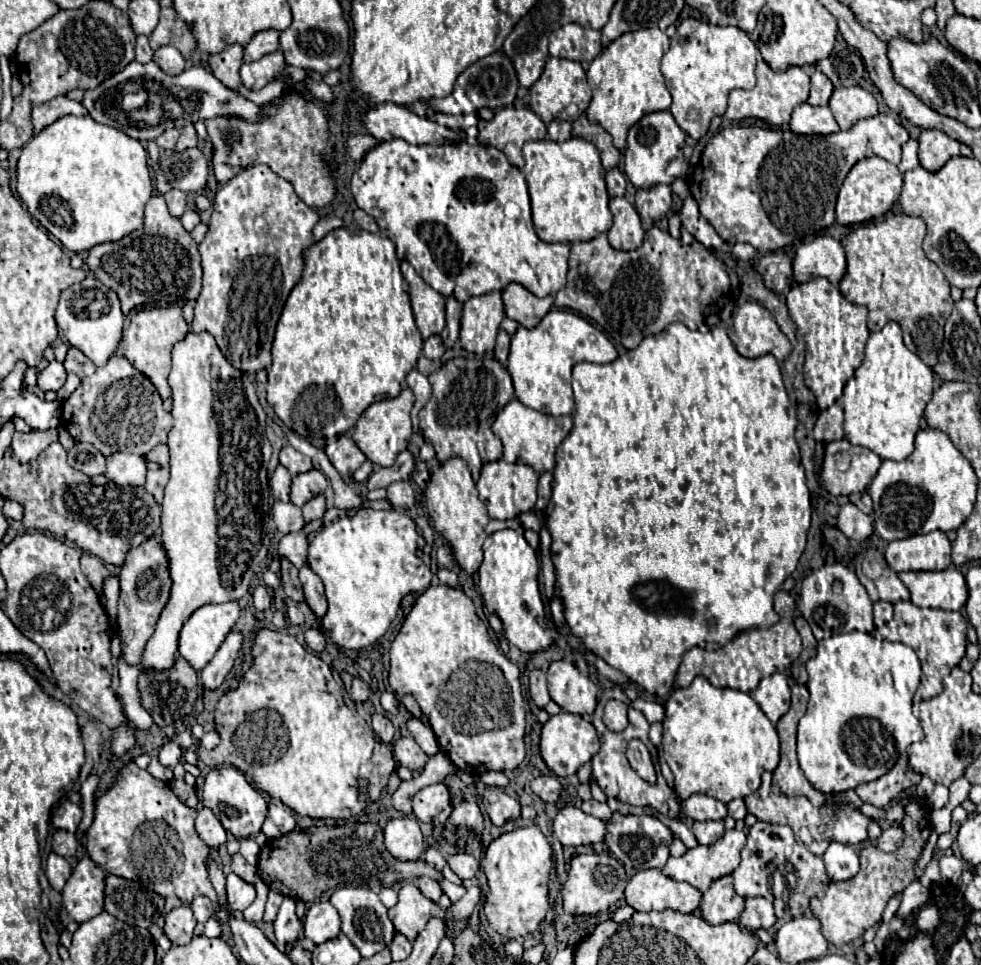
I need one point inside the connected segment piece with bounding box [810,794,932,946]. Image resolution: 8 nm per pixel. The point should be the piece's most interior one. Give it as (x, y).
(849, 908)

